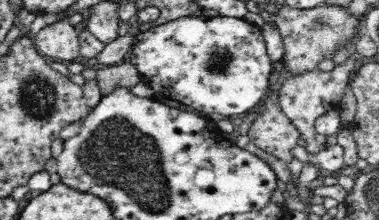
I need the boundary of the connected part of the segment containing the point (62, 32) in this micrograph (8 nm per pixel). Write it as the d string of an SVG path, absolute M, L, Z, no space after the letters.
M55 21L35 35L36 50L49 60L69 62L80 55L80 28L68 21Z

